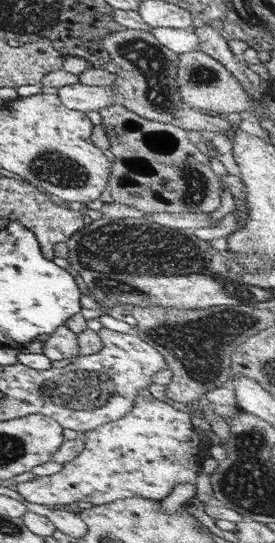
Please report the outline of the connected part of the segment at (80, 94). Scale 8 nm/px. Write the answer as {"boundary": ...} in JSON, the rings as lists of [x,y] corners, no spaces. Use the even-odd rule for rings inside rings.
{"boundary":[[[73,86],[57,89],[60,103],[71,110],[91,112],[105,108],[109,104],[119,102],[119,94],[113,88],[100,86]]]}

